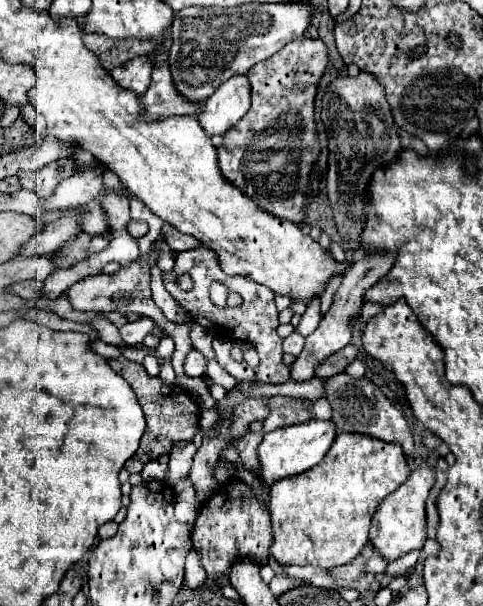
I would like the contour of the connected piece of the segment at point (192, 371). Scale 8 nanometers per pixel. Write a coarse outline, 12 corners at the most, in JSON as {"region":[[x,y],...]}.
{"region":[[192,349],[186,355],[184,371],[190,377],[206,373],[206,357]]}

